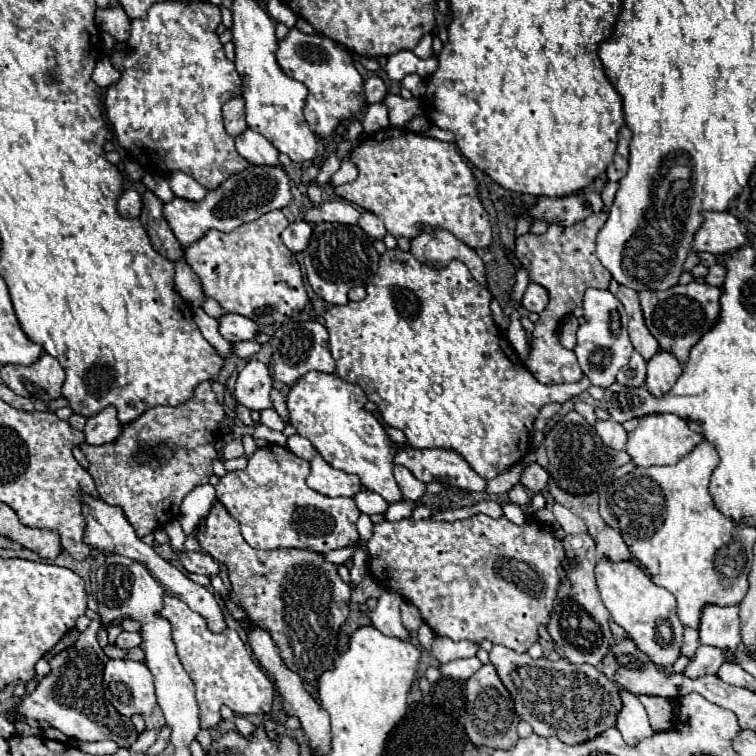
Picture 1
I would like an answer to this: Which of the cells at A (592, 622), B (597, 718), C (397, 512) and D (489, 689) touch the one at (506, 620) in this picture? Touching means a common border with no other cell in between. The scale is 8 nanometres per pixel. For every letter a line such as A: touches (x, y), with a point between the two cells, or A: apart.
A: touches (561, 583)
B: touches (510, 648)
C: touches (397, 520)
D: apart

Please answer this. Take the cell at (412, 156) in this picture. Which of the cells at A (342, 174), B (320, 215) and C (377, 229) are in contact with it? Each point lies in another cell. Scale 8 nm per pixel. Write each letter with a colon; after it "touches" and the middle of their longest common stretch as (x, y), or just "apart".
A: touches (353, 179)
B: touches (350, 203)
C: touches (378, 217)

